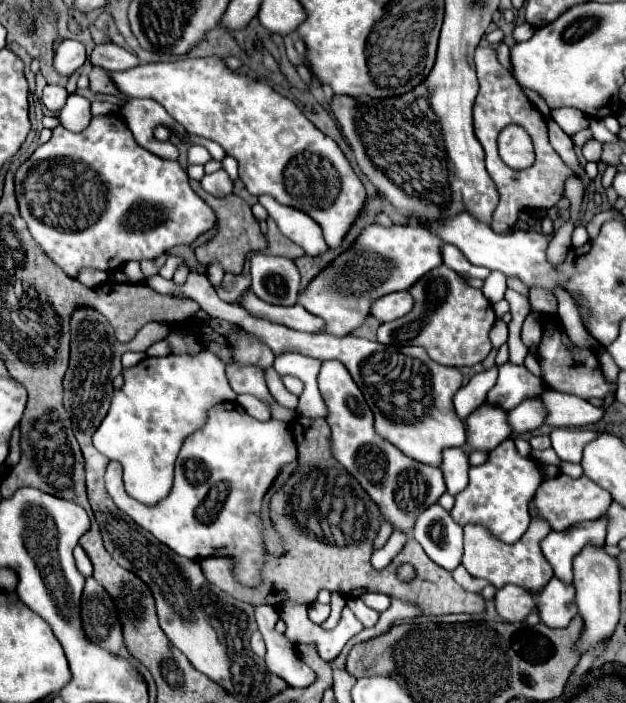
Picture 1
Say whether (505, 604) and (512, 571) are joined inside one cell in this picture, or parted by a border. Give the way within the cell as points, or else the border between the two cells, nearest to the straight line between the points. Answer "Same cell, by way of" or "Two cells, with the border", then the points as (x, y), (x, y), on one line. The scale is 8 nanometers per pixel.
Two cells, with the border (497, 589), (503, 588), (508, 584), (515, 584), (527, 590), (530, 594), (535, 595)

